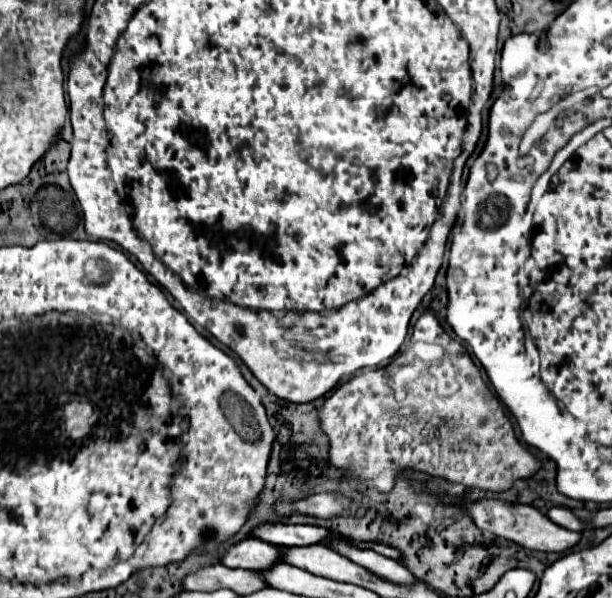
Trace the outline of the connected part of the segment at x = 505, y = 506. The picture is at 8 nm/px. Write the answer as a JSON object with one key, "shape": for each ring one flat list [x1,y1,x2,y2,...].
{"shape":[[483,499,483,501,475,501,475,503,463,501,463,509,469,511,471,517,475,517,475,525,479,529,491,531,505,539,511,539,517,545,523,545,533,551,567,551,581,541,581,533,555,525,549,517,541,515,531,505,513,505,513,503,499,501,499,499]]}

